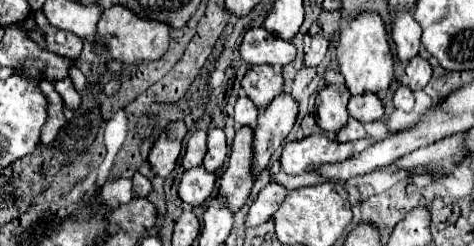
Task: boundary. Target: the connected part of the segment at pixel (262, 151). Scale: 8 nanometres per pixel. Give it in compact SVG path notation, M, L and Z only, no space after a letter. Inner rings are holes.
M280 93L266 109L260 111L258 125L254 127L254 175L258 175L262 169L268 167L270 155L282 145L282 141L294 127L296 115L298 115L298 101L290 93Z

